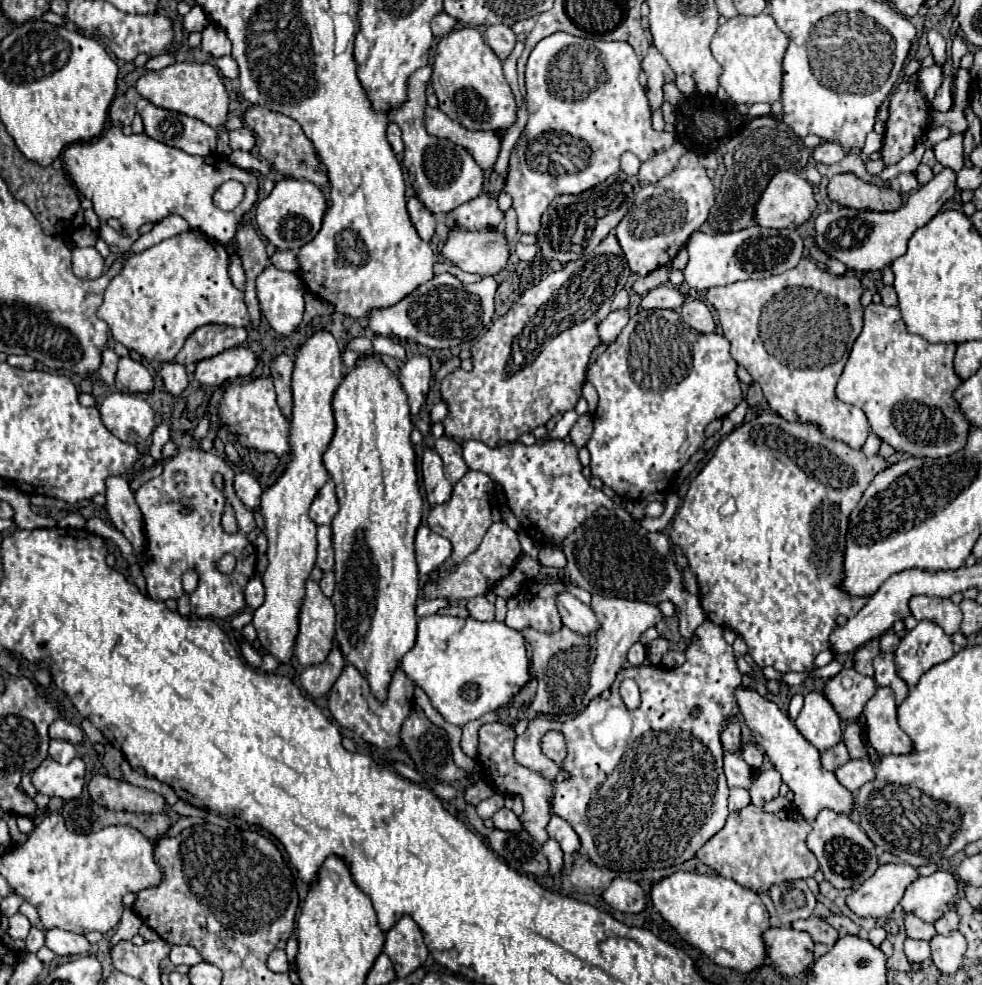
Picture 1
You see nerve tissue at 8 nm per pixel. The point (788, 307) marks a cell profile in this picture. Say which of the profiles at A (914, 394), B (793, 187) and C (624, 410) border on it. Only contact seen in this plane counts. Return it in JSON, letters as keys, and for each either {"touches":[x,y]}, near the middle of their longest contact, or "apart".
{"A":{"touches":[843,370]},"B":"apart","C":{"touches":[730,348]}}

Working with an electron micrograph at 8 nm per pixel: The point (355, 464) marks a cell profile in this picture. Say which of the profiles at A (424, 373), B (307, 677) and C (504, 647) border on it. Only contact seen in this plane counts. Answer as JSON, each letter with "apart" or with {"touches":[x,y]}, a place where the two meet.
{"A":{"touches":[405,392]},"B":{"touches":[341,653]},"C":{"touches":[413,644]}}

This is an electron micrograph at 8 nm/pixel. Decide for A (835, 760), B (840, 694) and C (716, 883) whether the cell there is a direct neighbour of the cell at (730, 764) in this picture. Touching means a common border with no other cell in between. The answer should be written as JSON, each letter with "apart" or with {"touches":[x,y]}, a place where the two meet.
{"A":"apart","B":"apart","C":"apart"}

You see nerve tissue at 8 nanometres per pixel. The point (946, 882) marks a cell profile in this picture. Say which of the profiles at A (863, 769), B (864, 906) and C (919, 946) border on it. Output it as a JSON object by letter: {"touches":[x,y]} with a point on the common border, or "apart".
{"A":"apart","B":{"touches":[906,889]},"C":"apart"}

